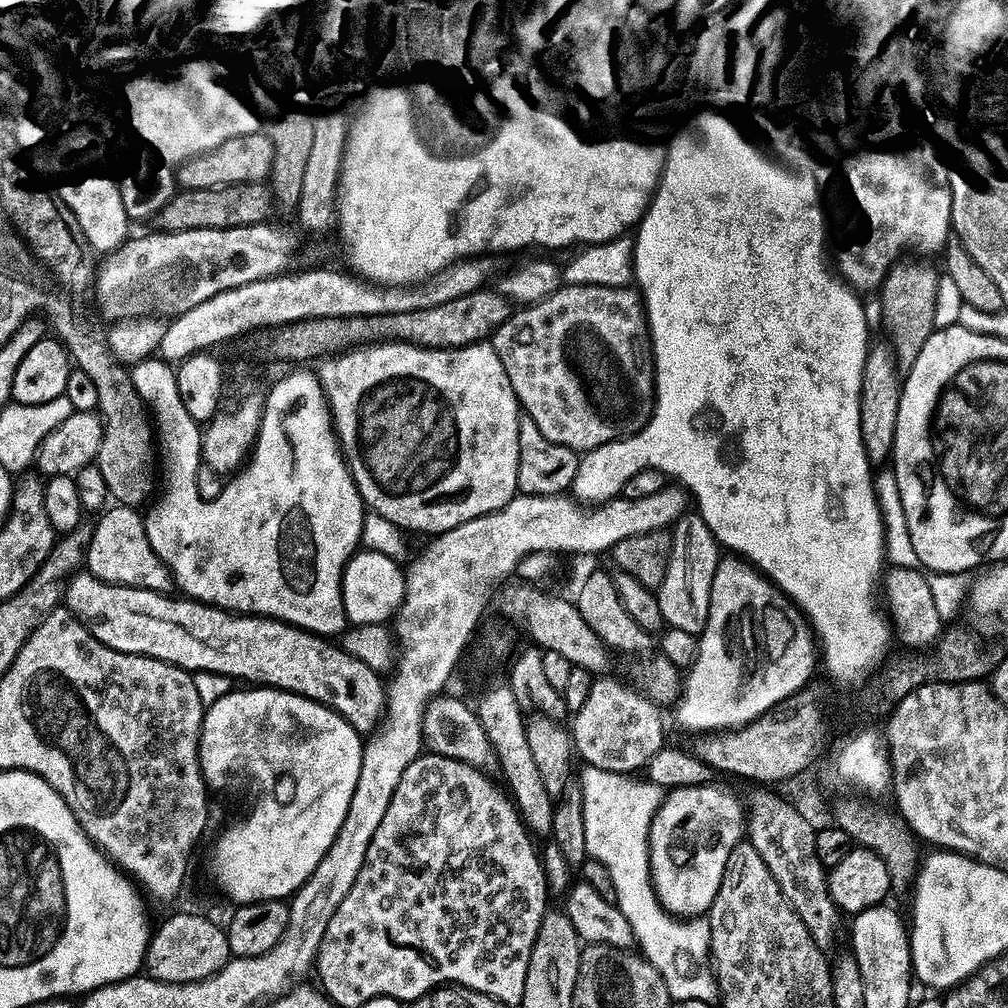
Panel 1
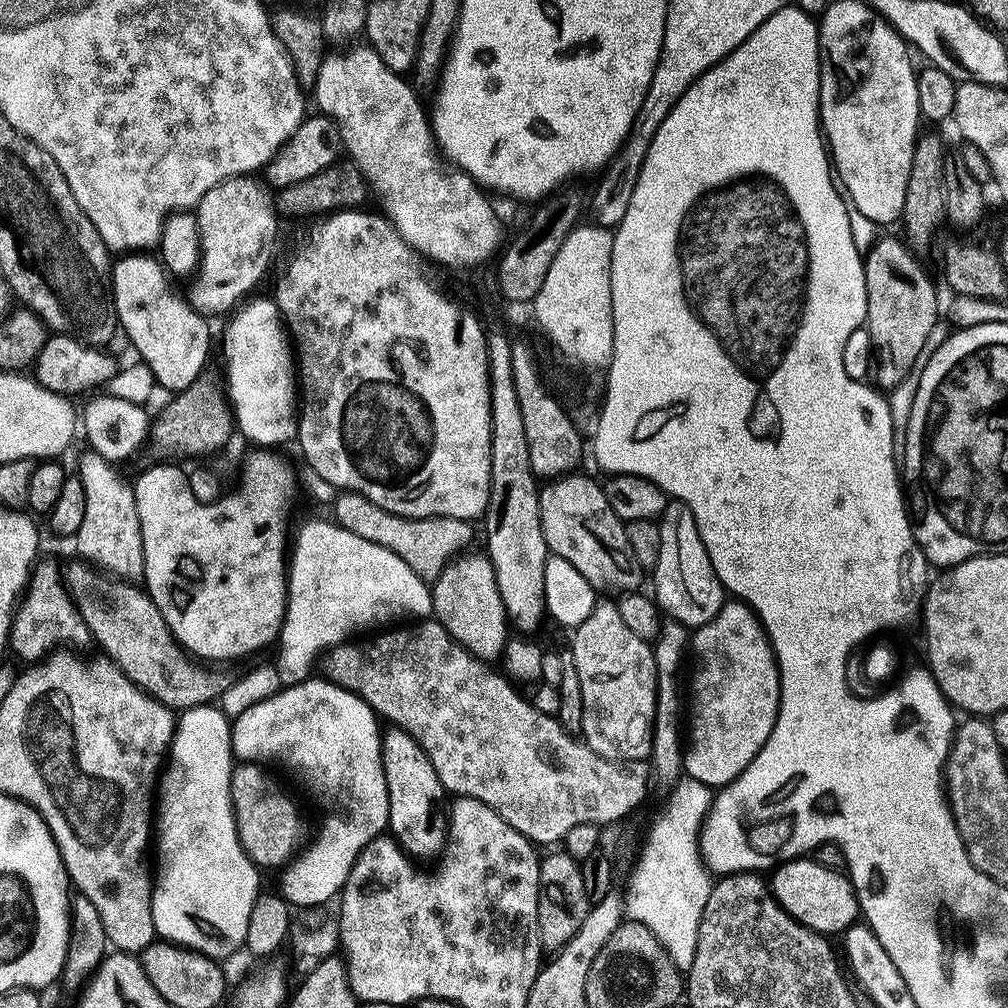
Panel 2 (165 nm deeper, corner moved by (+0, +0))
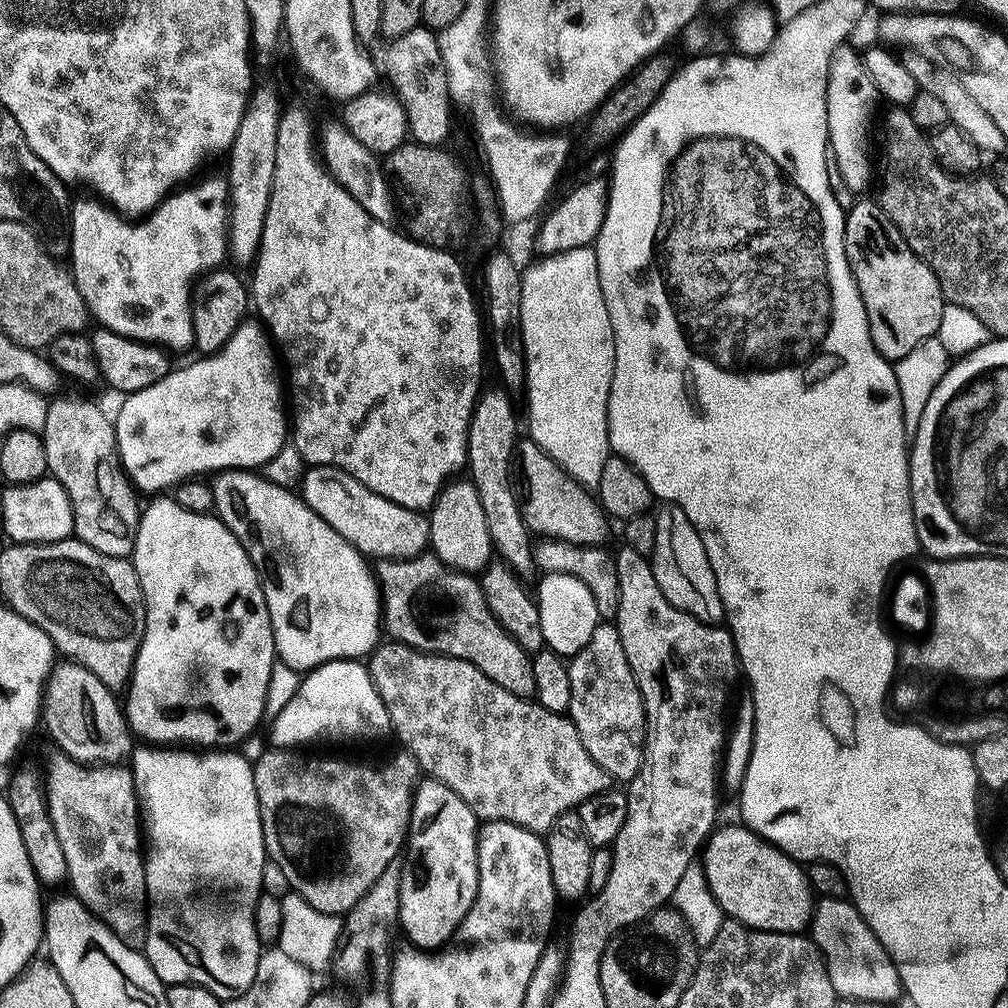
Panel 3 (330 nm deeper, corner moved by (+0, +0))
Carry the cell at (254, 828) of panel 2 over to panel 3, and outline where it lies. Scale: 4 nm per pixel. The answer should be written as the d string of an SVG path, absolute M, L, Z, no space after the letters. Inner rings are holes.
M268 750L268 753L259 761L255 761L254 782L258 786L258 802L262 814L262 826L264 827L264 841L268 851L268 859L282 868L289 879L289 886L293 893L300 895L322 914L347 917L380 878L386 874L395 864L400 856L400 851L406 848L406 841L410 836L412 827L412 807L416 797L417 787L422 779L422 769L419 761L413 758L412 753L407 750L400 750L400 753L393 758L392 764L384 764L381 768L375 768L372 764L359 764L356 760L323 760L320 756L300 756L296 750Z

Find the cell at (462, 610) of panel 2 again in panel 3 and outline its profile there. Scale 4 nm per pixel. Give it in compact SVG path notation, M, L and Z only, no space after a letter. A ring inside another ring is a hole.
M456 480L440 493L431 509L430 548L442 563L468 575L479 575L493 563L495 548L478 490L470 480Z

